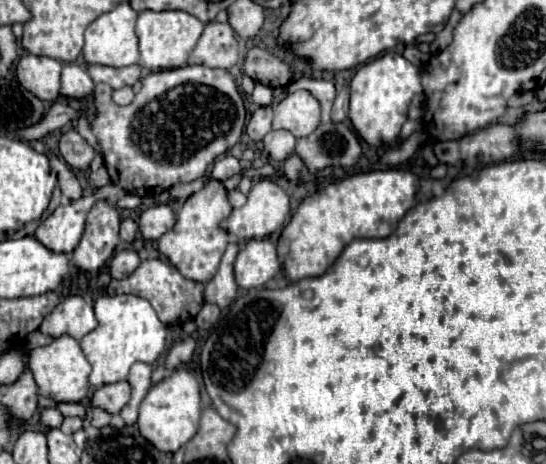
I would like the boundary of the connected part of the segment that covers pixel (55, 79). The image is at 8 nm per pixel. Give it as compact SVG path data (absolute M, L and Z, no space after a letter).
M25 54L17 64L17 80L39 100L55 102L61 88L61 62L47 56Z

